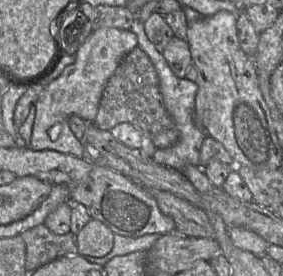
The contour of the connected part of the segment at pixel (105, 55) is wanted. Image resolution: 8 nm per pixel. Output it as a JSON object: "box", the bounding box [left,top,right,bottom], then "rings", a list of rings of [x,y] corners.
{"box":[29,27,138,157],"rings":[[[103,27],[92,32],[90,37],[75,54],[74,63],[66,66],[62,73],[47,83],[35,103],[35,120],[29,148],[34,151],[53,150],[75,157],[83,156],[83,145],[78,140],[68,124],[71,115],[77,115],[87,122],[93,122],[96,118],[103,90],[123,57],[138,46],[137,36],[132,30],[122,30],[113,27]]]}

